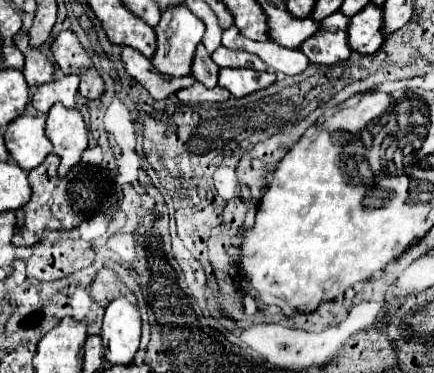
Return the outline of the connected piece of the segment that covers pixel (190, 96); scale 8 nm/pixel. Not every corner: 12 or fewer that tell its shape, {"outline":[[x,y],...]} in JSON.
{"outline":[[202,82],[178,90],[184,104],[224,102],[230,94],[220,86]]}

